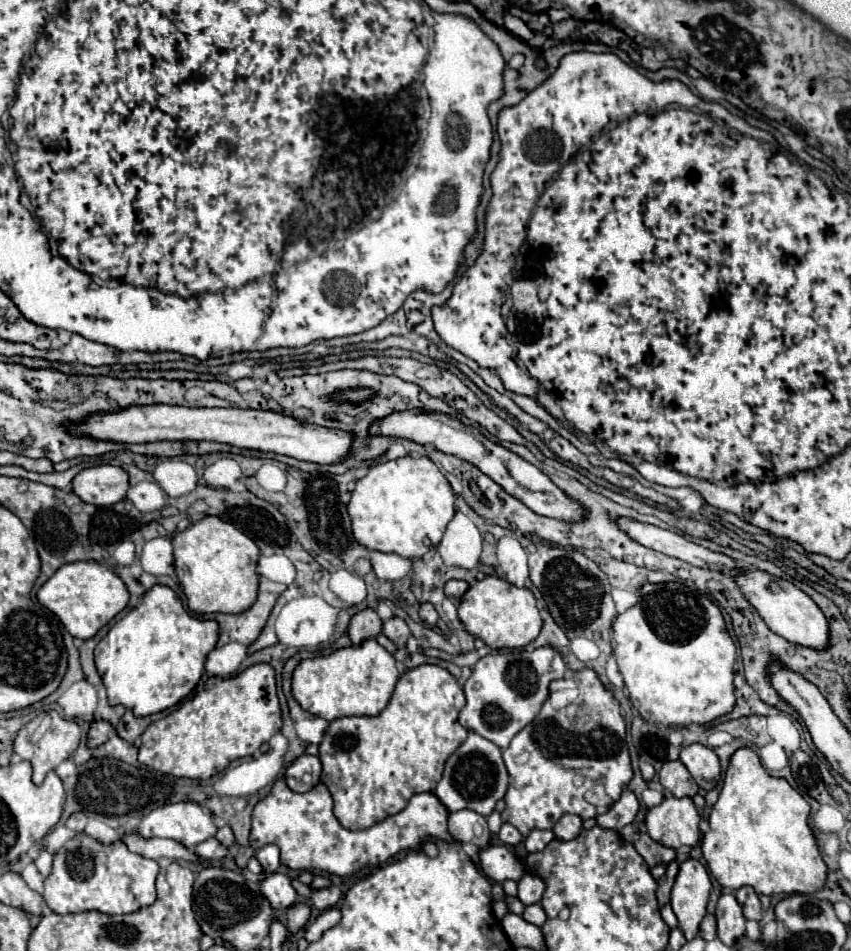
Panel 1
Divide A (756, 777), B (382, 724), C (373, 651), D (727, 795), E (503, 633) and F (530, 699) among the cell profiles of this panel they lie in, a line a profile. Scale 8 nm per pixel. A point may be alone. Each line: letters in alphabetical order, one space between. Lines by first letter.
A D
B
C
E
F

